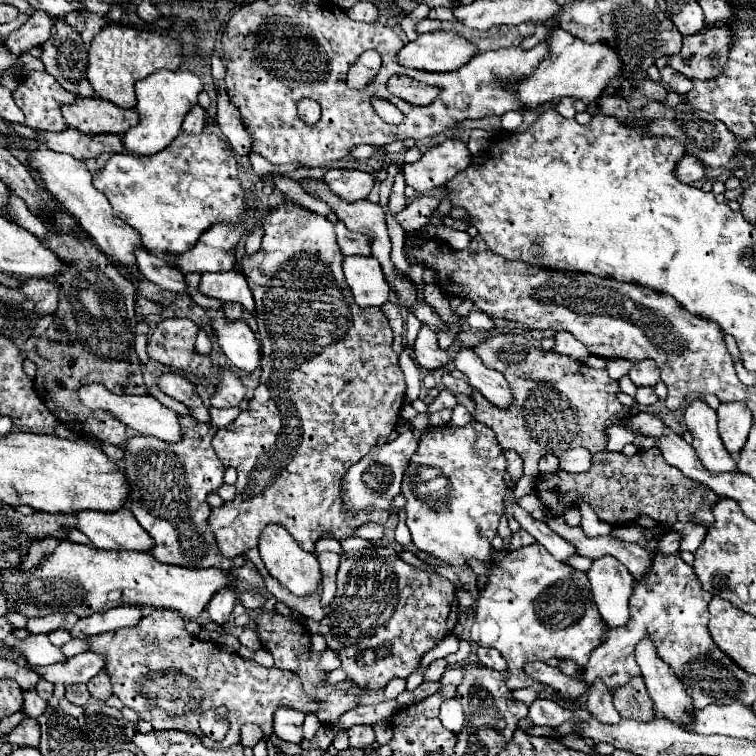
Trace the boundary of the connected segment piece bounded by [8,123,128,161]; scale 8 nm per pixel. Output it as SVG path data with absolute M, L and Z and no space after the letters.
M8 123L18 135L26 139L36 139L40 143L46 143L52 151L58 153L68 153L78 161L88 161L96 159L100 153L128 153L122 147L122 141L118 135L96 135L96 137L86 137L76 129L66 129L62 133L36 133L36 129L30 129L26 125L12 125Z

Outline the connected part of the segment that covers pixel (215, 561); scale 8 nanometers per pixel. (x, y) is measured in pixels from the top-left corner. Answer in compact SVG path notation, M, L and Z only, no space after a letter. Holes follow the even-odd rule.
M178 415L178 421L182 427L182 439L178 443L162 443L152 435L142 435L130 437L122 445L124 459L120 461L120 469L124 471L130 485L130 511L134 513L136 521L154 537L156 547L152 555L156 561L190 569L238 567L246 559L224 557L218 551L214 531L210 531L208 527L212 509L206 497L208 493L214 493L224 485L224 465L212 449L212 437L218 429L210 423L198 423L190 415ZM156 515L178 515L178 531L170 521Z

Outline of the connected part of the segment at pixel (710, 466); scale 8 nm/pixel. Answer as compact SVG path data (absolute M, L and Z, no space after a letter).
M692 401L684 411L684 421L694 437L692 447L696 449L702 465L712 473L734 473L738 471L736 461L726 451L718 429L716 429L716 411L710 409L704 401Z

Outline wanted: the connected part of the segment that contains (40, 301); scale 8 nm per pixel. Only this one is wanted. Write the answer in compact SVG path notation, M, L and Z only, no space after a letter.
M28 279L24 281L24 285L20 287L20 291L34 301L36 315L48 315L48 313L56 313L58 307L58 287L52 281L46 279Z

